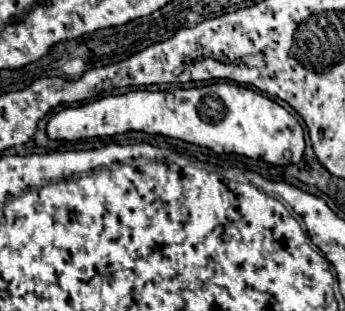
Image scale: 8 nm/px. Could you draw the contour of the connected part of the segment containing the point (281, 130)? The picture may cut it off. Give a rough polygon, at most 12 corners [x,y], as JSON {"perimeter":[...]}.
{"perimeter":[[229,83],[107,95],[55,113],[51,141],[165,135],[299,163],[299,121]]}

